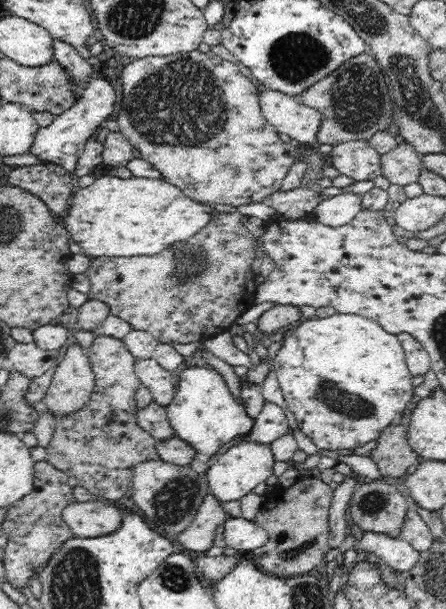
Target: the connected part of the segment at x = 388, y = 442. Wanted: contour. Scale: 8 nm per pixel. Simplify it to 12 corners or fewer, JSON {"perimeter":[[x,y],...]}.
{"perimeter":[[407,428],[382,430],[371,451],[382,477],[402,477],[418,461]]}

